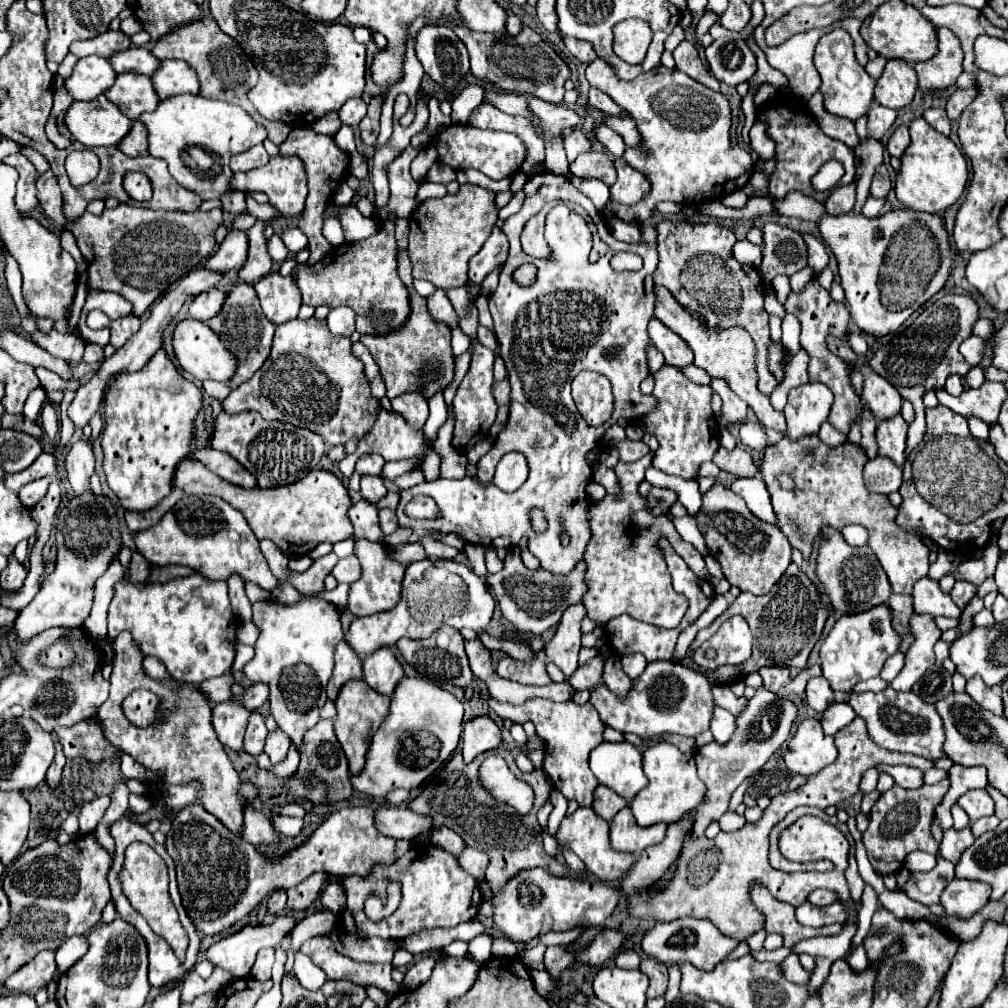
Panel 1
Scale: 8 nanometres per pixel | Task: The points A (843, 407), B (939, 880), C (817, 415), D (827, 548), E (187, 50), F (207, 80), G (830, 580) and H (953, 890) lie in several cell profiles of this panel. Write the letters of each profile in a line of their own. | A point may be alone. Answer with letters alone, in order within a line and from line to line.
A
B
C
D G
E F
H

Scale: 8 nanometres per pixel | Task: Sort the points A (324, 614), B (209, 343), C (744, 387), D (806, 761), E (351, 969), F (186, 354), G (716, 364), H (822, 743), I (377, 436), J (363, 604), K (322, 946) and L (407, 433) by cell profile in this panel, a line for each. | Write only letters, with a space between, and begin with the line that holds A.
A
B F
C G
D H
E K
I L
J

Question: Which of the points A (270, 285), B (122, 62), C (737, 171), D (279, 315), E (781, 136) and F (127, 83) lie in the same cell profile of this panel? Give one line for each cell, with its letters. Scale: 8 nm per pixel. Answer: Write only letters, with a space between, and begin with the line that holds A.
A D
B
C
E
F

